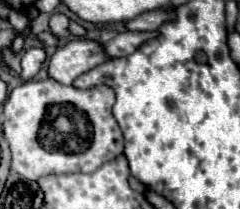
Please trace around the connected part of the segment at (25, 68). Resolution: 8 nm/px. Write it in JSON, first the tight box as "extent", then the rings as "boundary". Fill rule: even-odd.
{"extent":[21,48,45,80],"boundary":[[[31,48],[21,58],[21,78],[33,80],[33,76],[41,70],[45,62],[45,50],[43,48]]]}

